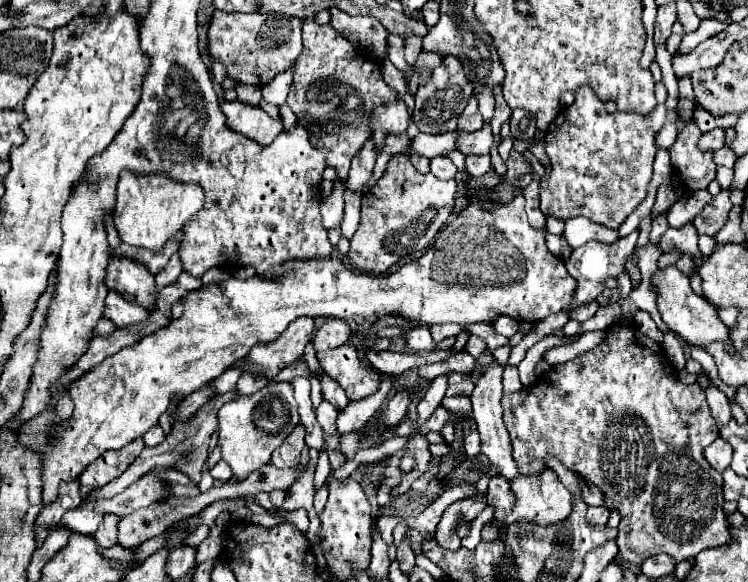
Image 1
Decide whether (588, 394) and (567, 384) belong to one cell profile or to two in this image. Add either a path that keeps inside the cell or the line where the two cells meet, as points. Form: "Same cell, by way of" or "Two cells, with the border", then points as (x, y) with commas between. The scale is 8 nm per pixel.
Same cell, by way of (582, 381)

